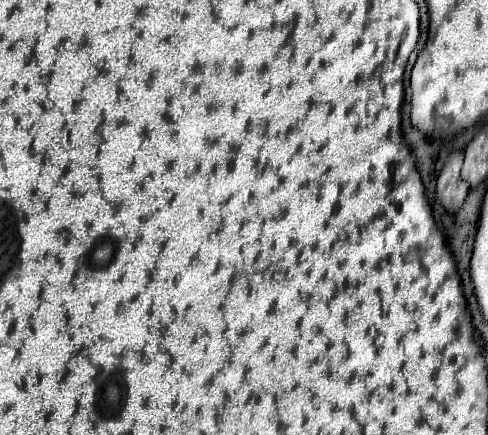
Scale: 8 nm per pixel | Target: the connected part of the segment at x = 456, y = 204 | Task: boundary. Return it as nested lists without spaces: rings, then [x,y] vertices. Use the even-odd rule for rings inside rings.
[[[461,150],[451,152],[437,178],[437,198],[441,200],[447,212],[457,212],[469,192],[467,184],[459,174],[461,164],[463,164],[463,152]]]

